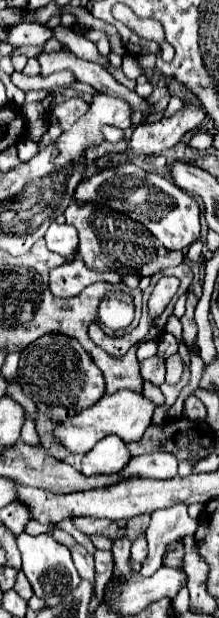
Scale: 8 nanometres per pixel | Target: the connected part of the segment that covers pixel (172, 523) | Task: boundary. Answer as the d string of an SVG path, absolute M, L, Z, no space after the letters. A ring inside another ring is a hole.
M175 505L173 509L161 509L151 515L149 529L145 533L148 542L148 556L141 567L144 577L149 577L162 566L162 557L167 543L179 537L193 535L197 521L187 515L187 505Z

